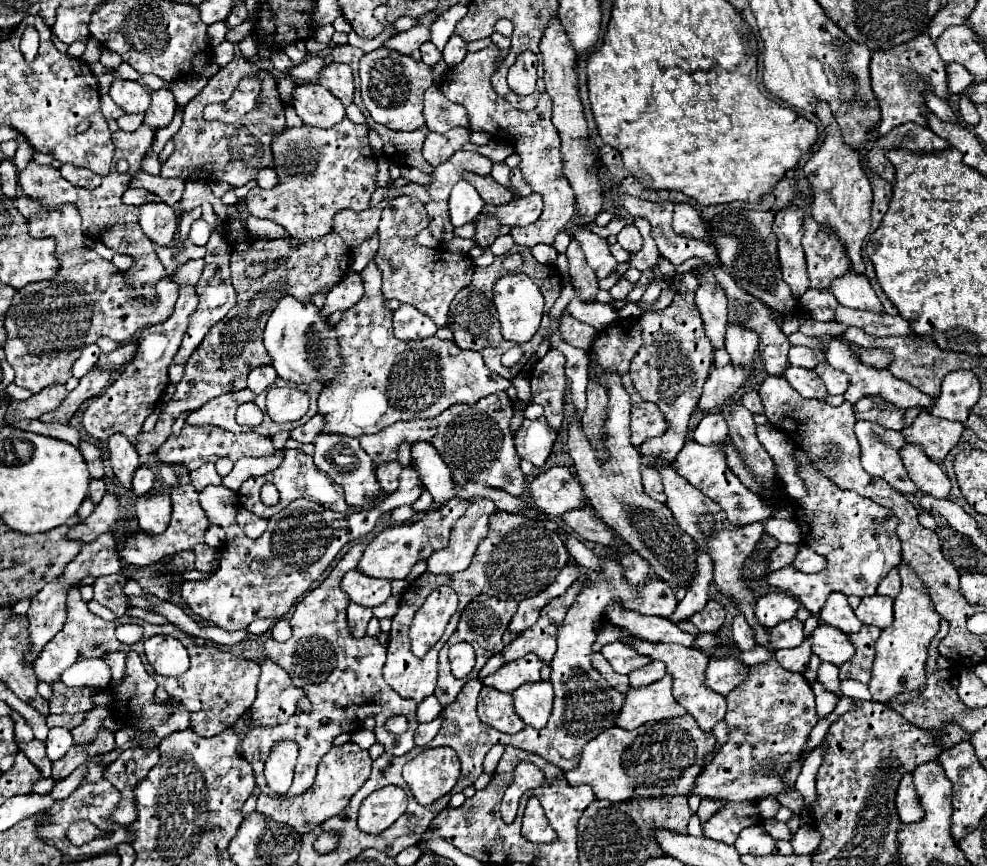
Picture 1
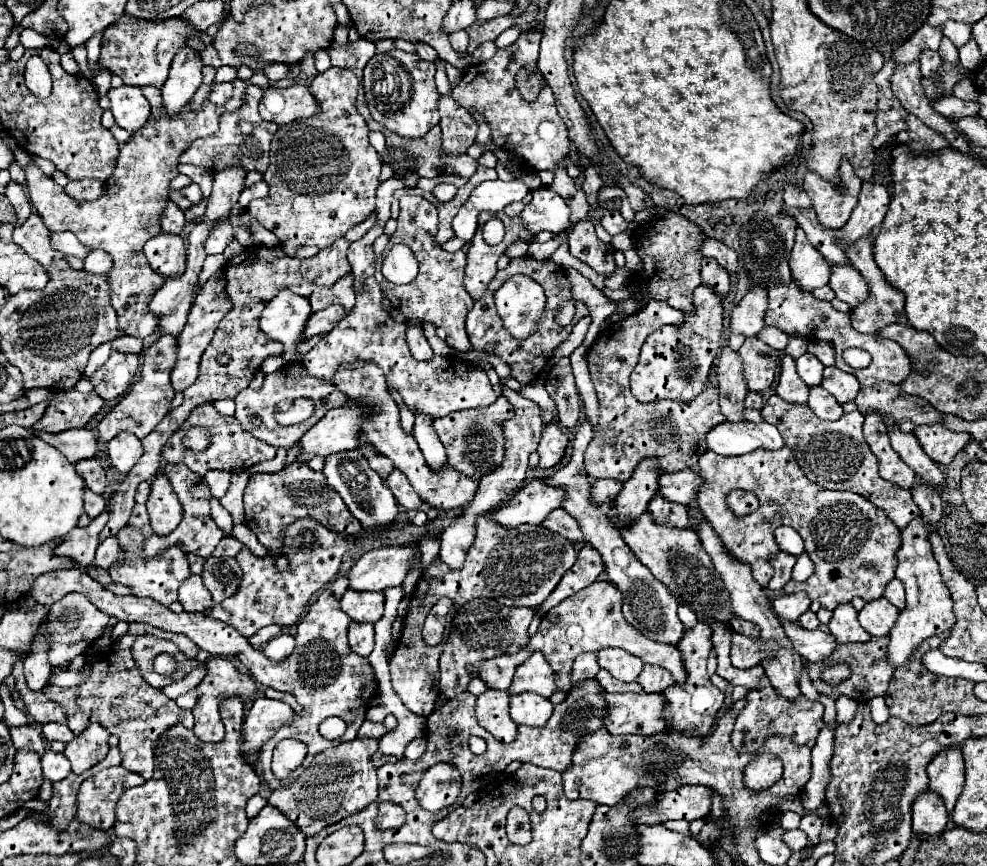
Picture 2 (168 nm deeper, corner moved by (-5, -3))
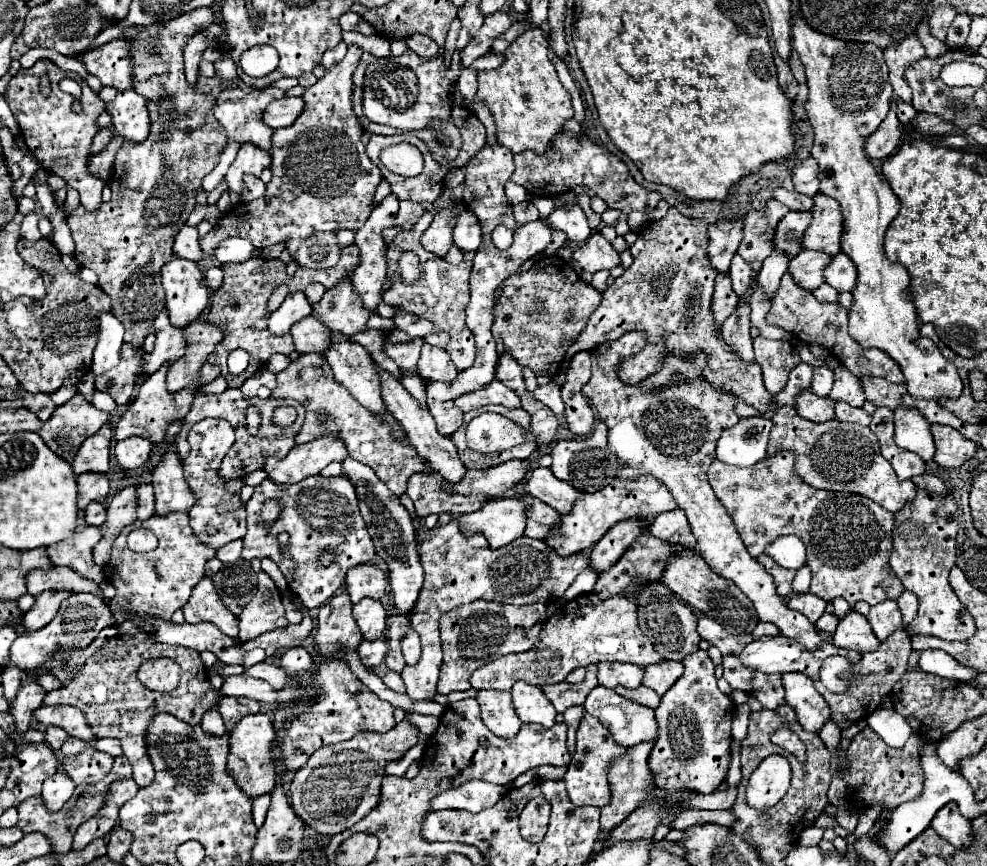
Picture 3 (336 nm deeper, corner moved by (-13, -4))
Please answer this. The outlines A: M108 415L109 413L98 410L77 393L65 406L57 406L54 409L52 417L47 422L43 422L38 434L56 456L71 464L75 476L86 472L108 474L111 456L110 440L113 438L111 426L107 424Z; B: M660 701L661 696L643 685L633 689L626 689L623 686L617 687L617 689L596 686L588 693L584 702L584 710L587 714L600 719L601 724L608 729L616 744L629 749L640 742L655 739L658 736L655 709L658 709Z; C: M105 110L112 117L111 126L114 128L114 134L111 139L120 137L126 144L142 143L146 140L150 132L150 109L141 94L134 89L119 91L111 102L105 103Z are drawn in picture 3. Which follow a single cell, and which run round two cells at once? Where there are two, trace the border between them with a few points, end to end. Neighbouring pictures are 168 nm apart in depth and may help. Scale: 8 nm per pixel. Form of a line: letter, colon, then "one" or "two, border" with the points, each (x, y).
A: two, border (106, 423), (80, 445), (72, 464)
B: two, border (614, 690), (631, 701), (654, 709)
C: one

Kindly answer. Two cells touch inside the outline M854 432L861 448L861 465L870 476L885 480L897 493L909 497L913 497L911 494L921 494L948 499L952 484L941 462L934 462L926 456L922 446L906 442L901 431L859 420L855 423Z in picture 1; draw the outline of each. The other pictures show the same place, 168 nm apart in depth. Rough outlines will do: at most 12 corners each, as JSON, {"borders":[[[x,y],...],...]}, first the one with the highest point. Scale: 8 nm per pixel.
{"borders":[[[859,420],[861,465],[897,493],[919,494],[899,457],[901,431]],[[902,445],[899,457],[919,494],[948,499],[952,484],[922,446]]]}

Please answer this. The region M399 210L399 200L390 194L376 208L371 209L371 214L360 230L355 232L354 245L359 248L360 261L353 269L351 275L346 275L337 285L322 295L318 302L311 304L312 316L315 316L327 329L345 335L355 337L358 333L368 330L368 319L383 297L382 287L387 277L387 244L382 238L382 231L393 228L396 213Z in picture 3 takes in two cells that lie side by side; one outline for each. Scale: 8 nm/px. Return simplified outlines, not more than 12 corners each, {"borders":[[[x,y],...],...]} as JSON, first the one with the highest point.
{"borders":[[[390,194],[355,232],[360,261],[351,274],[364,306],[383,297],[387,244],[399,200]],[[346,275],[311,304],[327,329],[355,337],[368,310]]]}

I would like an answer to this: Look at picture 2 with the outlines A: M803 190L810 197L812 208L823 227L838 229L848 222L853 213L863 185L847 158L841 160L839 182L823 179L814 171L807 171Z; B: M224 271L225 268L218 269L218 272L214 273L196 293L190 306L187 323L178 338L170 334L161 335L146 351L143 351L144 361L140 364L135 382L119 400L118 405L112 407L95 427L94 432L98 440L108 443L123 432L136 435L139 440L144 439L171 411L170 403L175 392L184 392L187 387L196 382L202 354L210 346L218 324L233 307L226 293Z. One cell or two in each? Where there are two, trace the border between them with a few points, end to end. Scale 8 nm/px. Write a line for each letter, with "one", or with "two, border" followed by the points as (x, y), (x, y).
A: one
B: two, border (177, 338), (176, 358), (169, 376), (171, 387), (175, 391)

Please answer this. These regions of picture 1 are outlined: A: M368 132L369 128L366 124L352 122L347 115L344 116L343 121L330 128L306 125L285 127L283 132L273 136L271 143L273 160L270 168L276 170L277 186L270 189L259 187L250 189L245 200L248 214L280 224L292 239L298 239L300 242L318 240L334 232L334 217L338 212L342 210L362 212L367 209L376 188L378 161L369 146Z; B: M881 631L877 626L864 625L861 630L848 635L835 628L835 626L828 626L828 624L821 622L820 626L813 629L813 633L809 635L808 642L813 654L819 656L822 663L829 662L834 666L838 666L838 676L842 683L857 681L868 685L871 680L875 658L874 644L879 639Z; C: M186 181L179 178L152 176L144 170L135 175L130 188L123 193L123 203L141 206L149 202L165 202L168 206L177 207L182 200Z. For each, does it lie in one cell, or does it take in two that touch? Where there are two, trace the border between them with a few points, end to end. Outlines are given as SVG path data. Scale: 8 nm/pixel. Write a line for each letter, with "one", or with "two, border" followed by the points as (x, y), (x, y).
A: one
B: two, border (849, 635), (848, 638), (854, 647), (854, 653), (838, 667)
C: two, border (130, 187), (147, 189), (162, 200)

